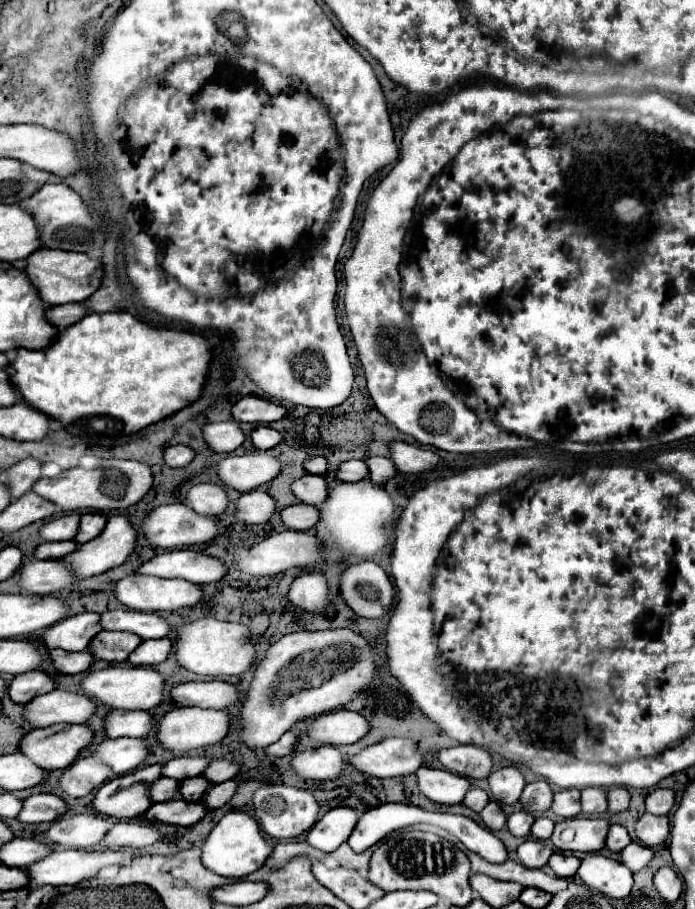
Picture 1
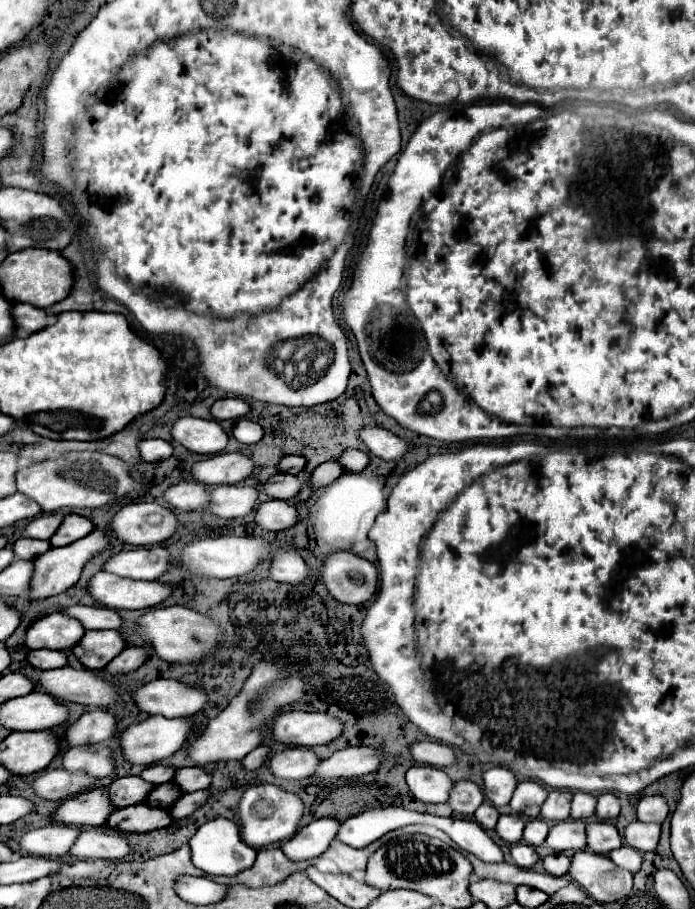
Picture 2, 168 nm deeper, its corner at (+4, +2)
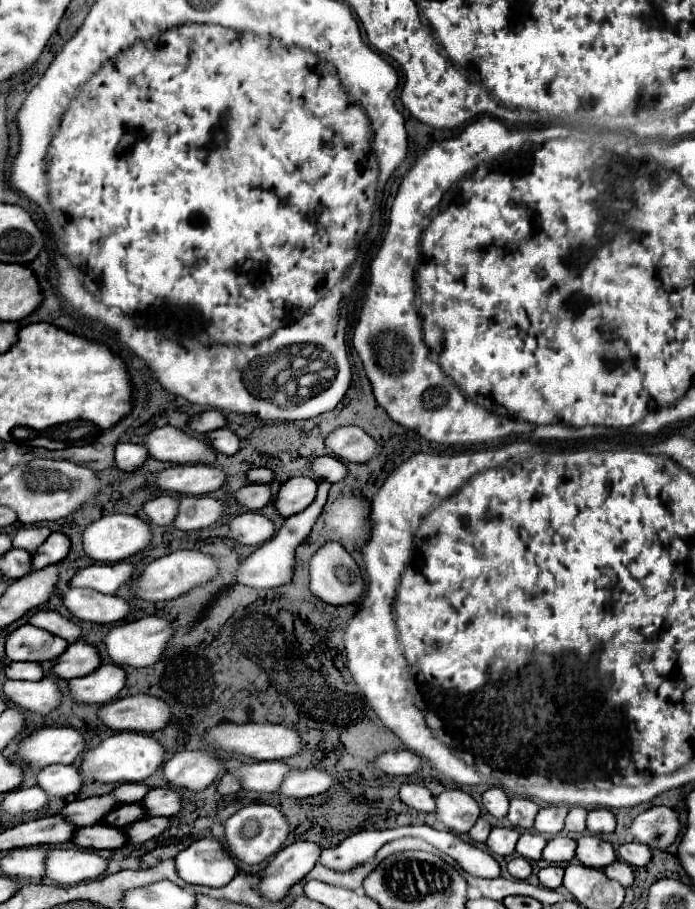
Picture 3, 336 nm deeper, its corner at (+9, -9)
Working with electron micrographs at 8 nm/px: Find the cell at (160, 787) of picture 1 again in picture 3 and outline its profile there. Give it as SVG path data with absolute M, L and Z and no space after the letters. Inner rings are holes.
M108 793L108 795L72 801L62 809L62 815L68 821L72 821L76 827L86 827L100 823L100 819L104 819L104 815L108 815L108 811L116 807L118 807L116 799L112 799L112 793Z

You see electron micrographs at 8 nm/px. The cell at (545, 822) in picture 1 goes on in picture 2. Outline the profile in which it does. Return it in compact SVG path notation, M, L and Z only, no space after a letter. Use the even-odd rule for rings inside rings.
M541 818L529 820L525 826L525 832L523 832L523 842L529 846L541 846L547 838L547 832L549 832L549 824L545 820L541 820Z

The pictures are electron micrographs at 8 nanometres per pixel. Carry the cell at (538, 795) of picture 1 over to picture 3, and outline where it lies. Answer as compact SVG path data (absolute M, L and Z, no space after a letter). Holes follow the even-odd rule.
M512 797L510 799L510 811L508 811L508 821L516 827L516 829L532 829L534 825L534 817L540 811L540 807L528 799L528 797Z

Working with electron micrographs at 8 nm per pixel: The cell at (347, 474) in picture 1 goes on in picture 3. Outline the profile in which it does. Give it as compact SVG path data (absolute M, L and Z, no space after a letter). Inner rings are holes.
M292 477L288 479L282 489L278 491L278 497L274 501L274 507L282 517L296 515L304 511L312 501L316 499L318 483L310 477Z

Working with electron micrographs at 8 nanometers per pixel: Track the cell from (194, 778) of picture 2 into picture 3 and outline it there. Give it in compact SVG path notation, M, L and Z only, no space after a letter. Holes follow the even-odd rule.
M172 787L152 789L142 803L150 817L172 817L182 811L182 795Z

